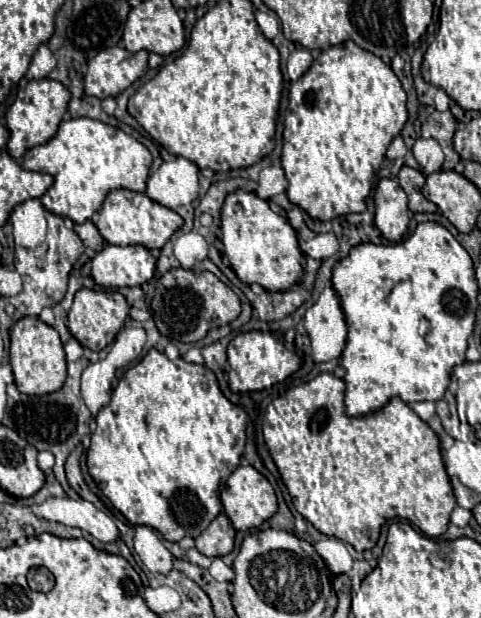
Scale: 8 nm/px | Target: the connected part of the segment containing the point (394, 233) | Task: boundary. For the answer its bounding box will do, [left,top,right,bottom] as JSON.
[374,178,410,242]

